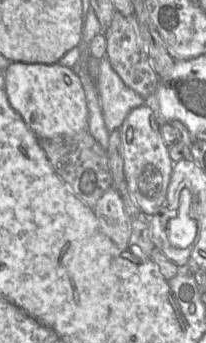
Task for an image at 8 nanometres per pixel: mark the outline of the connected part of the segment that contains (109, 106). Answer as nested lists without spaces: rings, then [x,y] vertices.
[[[107,57],[99,59],[95,85],[105,125],[109,132],[119,130],[133,109],[145,105],[146,100],[123,83],[112,69]]]

